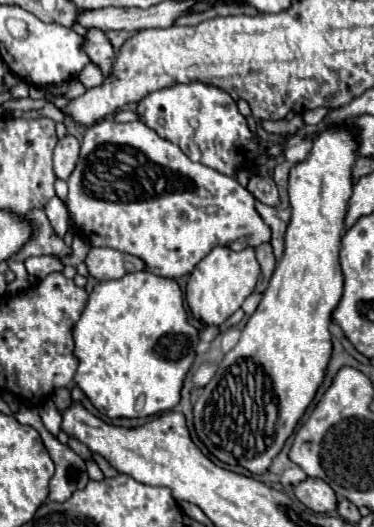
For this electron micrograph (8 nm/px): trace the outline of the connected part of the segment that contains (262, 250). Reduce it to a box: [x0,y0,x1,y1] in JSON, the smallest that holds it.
[256,242,276,290]

